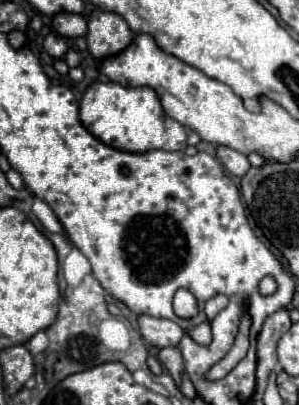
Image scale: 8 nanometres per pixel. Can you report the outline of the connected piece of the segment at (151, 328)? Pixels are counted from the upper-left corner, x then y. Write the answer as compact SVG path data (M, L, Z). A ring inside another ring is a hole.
M139 316L139 332L151 344L153 348L165 348L165 346L177 346L183 338L183 328L179 328L175 322L165 318L151 318L151 316Z

